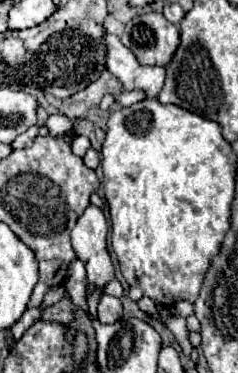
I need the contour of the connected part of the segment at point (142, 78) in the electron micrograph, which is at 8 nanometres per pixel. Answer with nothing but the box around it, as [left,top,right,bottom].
[103,34,165,98]

